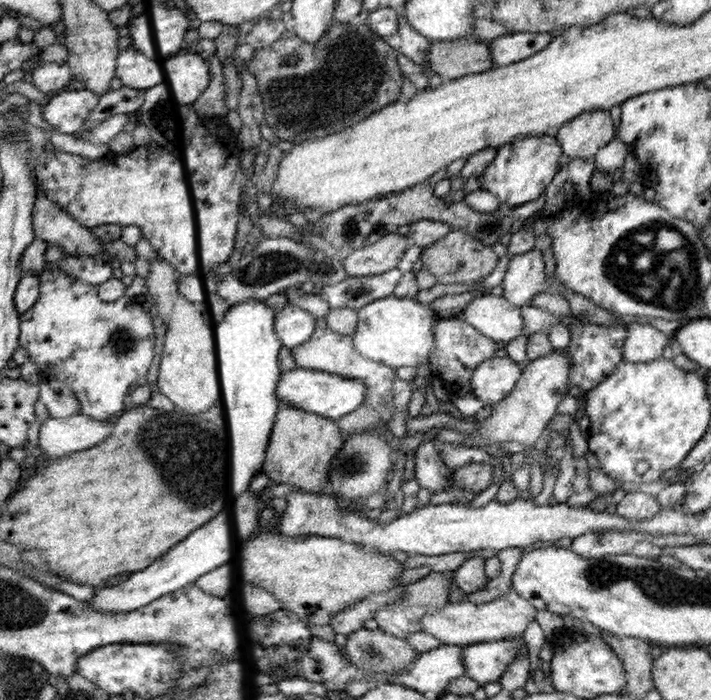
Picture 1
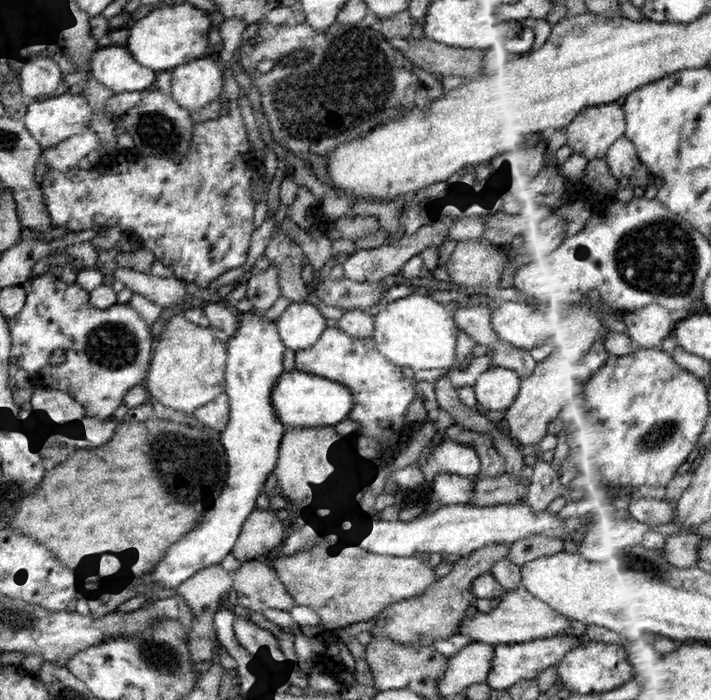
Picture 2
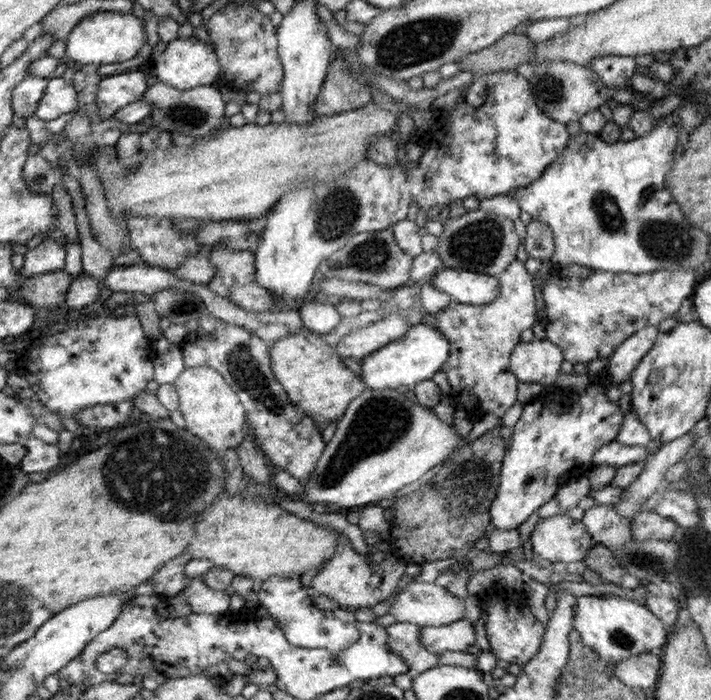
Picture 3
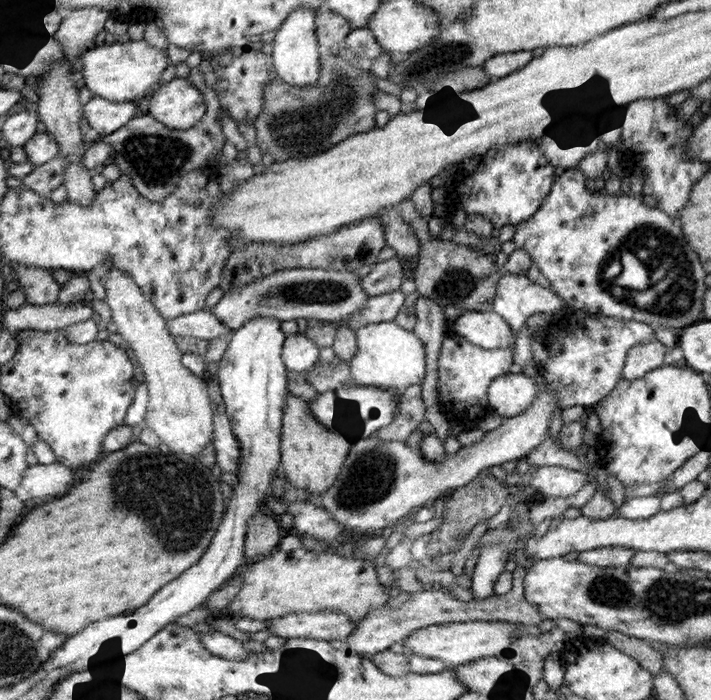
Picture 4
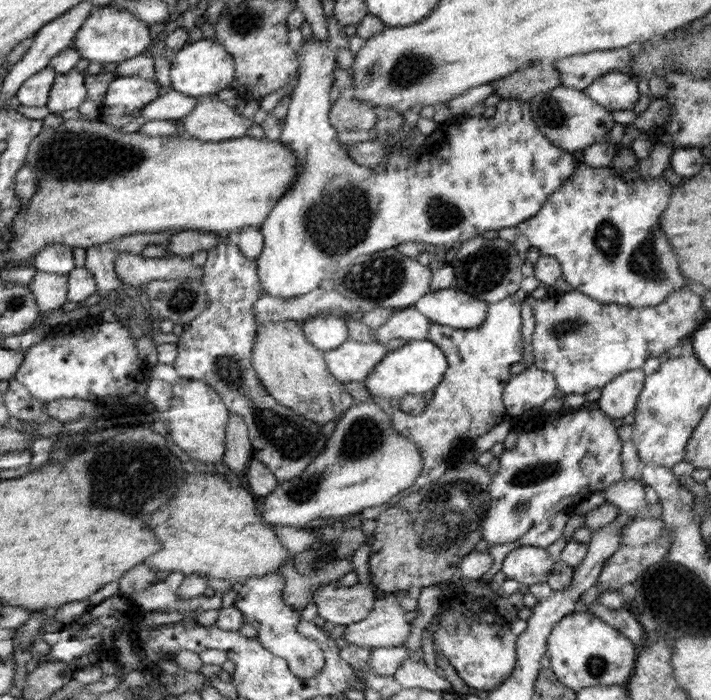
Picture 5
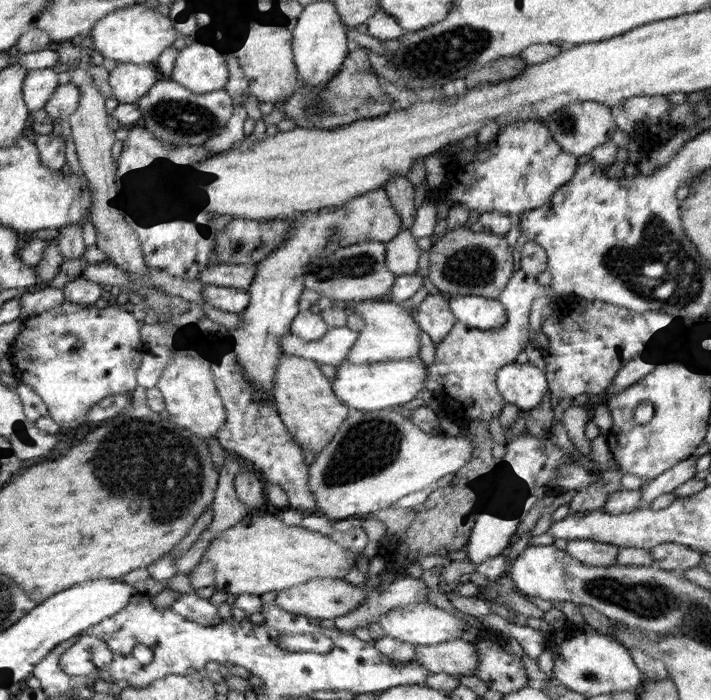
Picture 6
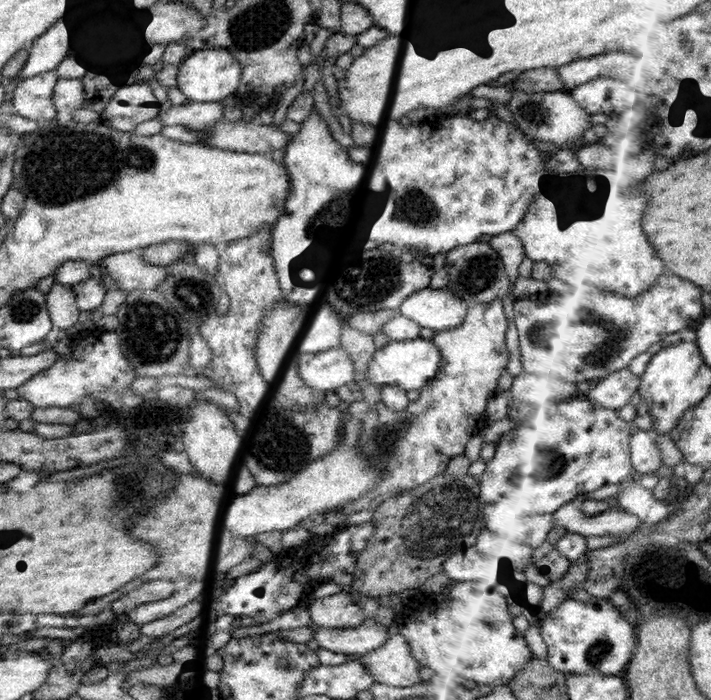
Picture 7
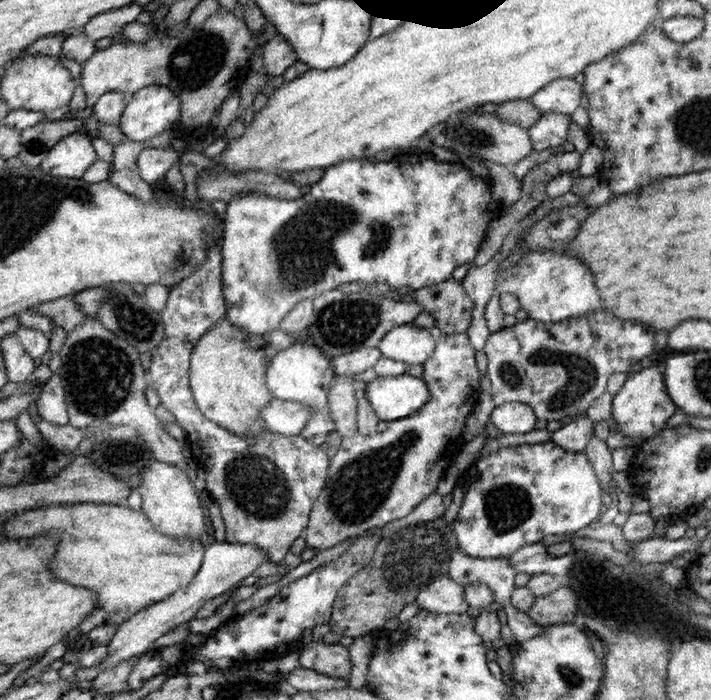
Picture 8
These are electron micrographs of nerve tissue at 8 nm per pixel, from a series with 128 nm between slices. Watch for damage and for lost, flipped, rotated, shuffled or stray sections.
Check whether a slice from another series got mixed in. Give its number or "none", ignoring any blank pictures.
none

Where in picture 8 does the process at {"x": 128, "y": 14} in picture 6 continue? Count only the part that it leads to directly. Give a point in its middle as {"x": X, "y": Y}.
{"x": 42, "y": 84}

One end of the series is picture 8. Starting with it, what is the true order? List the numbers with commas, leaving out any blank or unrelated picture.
8, 7, 5, 3, 6, 4, 1, 2

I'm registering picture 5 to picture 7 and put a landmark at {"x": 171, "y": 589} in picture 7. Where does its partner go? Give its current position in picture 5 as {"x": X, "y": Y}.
{"x": 158, "y": 579}

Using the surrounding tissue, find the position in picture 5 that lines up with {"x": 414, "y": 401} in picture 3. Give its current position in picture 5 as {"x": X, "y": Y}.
{"x": 403, "y": 420}

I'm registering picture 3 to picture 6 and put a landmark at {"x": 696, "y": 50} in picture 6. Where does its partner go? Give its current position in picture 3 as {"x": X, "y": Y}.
{"x": 680, "y": 11}

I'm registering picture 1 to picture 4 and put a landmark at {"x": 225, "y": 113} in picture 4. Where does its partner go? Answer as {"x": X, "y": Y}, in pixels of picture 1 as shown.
{"x": 235, "y": 84}

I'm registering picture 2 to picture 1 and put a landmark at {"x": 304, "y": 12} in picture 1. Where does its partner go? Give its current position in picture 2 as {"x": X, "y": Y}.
{"x": 312, "y": 16}

